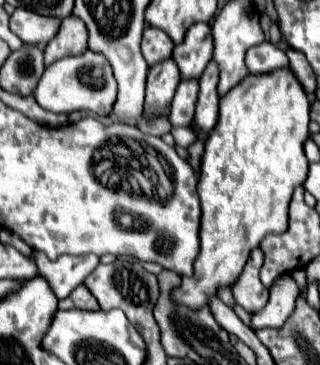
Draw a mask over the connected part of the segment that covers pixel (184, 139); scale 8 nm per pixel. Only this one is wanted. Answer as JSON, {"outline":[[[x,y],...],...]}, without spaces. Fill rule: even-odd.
{"outline":[[[171,128],[171,134],[173,134],[173,138],[175,138],[175,144],[177,144],[177,146],[183,146],[183,148],[191,146],[191,144],[197,140],[195,132],[191,132],[189,128]]]}

